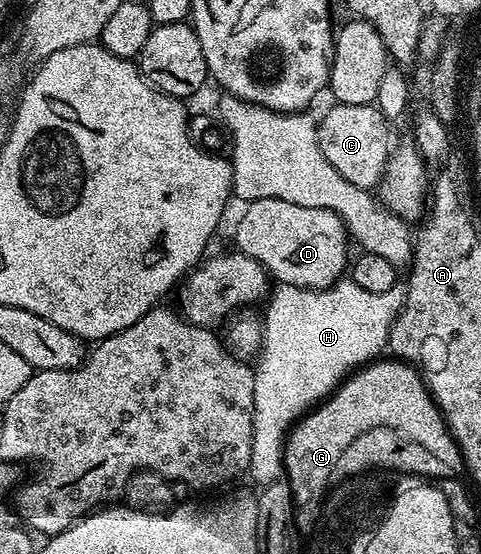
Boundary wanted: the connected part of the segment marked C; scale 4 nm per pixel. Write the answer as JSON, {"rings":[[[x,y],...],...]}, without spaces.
{"rings":[[[334,103],[332,107],[326,110],[325,117],[320,117],[317,126],[319,150],[323,150],[323,158],[327,158],[327,162],[331,162],[331,166],[335,166],[335,170],[339,170],[339,174],[343,174],[343,178],[347,178],[347,182],[351,182],[351,186],[376,189],[385,174],[385,164],[391,155],[391,147],[389,148],[390,121],[380,112],[376,103],[360,104],[359,106]]]}

